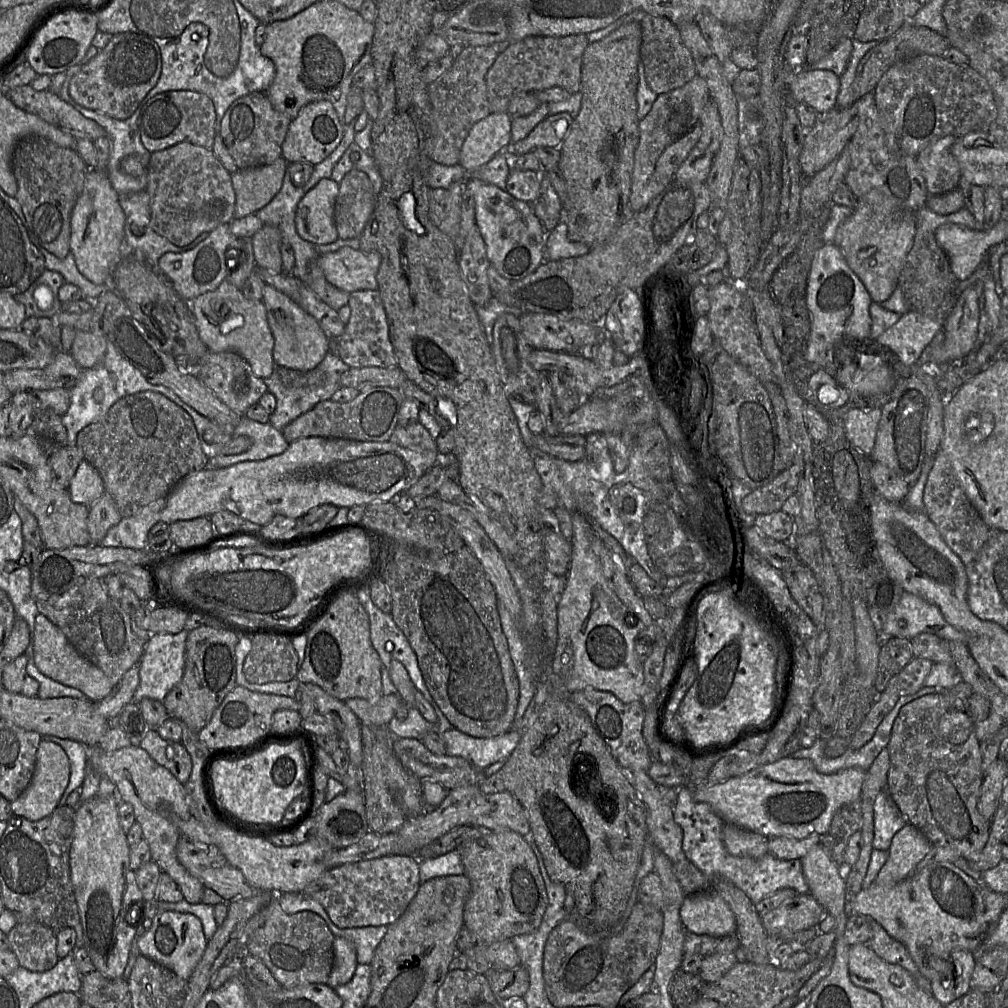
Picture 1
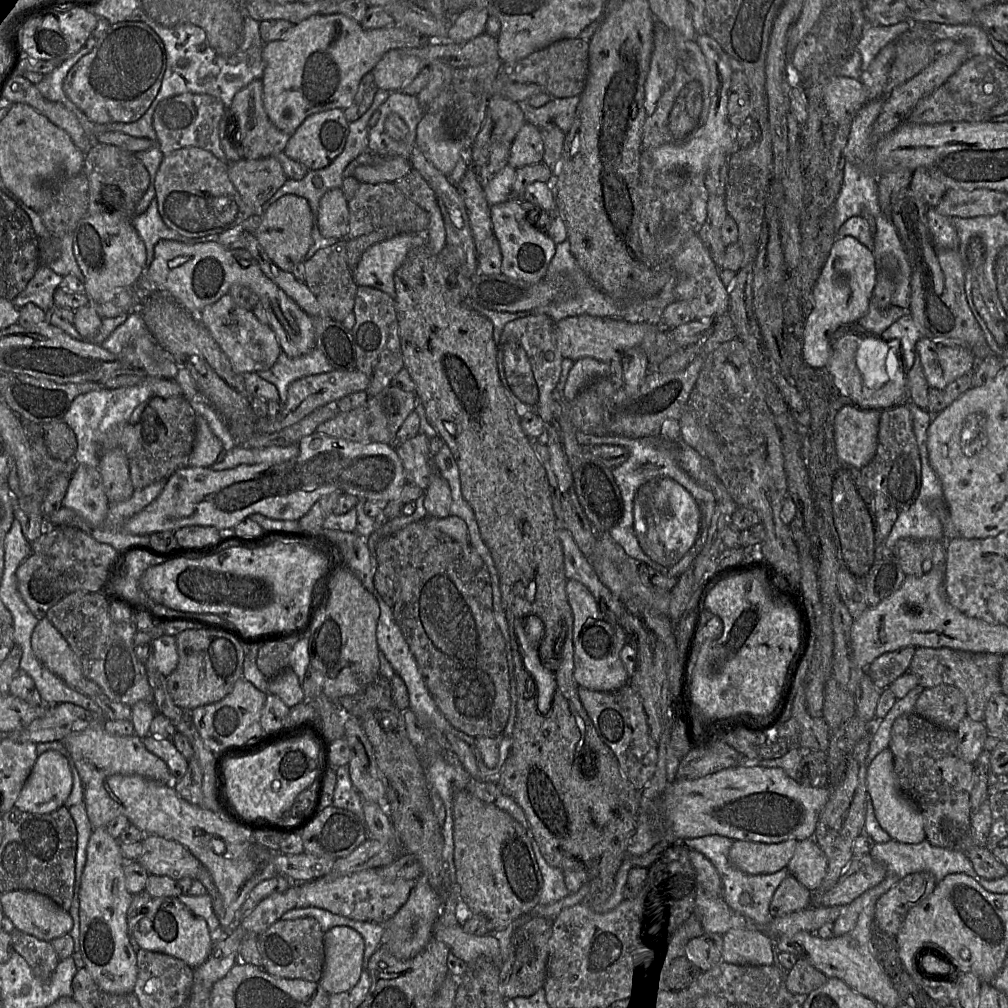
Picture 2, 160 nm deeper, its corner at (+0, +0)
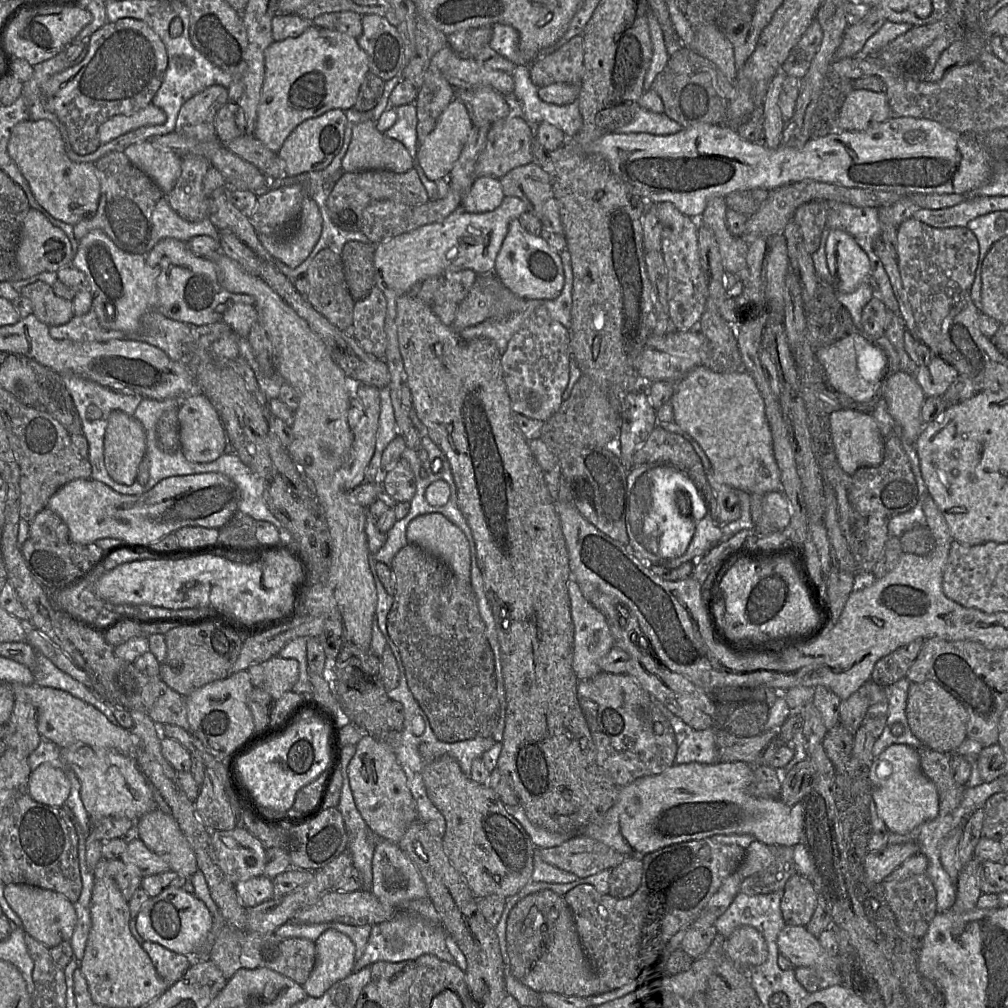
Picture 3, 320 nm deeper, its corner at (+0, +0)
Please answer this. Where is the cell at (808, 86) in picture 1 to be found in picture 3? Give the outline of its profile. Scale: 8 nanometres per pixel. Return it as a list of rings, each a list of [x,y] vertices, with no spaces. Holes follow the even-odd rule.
[[[851,88],[839,109],[836,130],[863,131],[889,118],[892,116],[885,92]]]

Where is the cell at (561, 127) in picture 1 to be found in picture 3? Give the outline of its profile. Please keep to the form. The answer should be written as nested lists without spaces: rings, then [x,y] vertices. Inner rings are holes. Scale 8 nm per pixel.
[[[483,176],[476,178],[464,195],[460,208],[469,213],[482,213],[496,209],[504,199],[500,180]]]

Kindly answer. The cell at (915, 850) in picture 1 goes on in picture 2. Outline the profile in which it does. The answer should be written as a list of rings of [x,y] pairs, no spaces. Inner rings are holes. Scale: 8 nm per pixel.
[[[876,902],[868,904],[861,911],[854,929],[843,936],[823,939],[816,933],[801,931],[779,938],[777,949],[779,953],[787,952],[796,956],[797,959],[807,960],[828,978],[842,980],[852,990],[871,999],[879,1007],[898,1007],[898,994],[871,950],[875,905]]]

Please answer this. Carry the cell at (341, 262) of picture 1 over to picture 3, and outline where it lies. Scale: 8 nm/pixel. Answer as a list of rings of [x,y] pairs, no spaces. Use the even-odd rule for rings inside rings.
[[[505,196],[501,204],[492,211],[469,213],[458,209],[440,222],[421,226],[375,245],[375,286],[383,292],[387,301],[384,323],[387,345],[384,360],[387,362],[390,374],[388,388],[397,425],[404,423],[404,418],[407,416],[410,418],[409,413],[413,410],[412,407],[406,407],[401,401],[404,363],[395,324],[398,298],[416,289],[418,284],[425,279],[444,275],[446,272],[471,269],[479,275],[494,271],[495,260],[507,234],[510,221],[519,218],[526,210],[527,207],[521,199]]]

